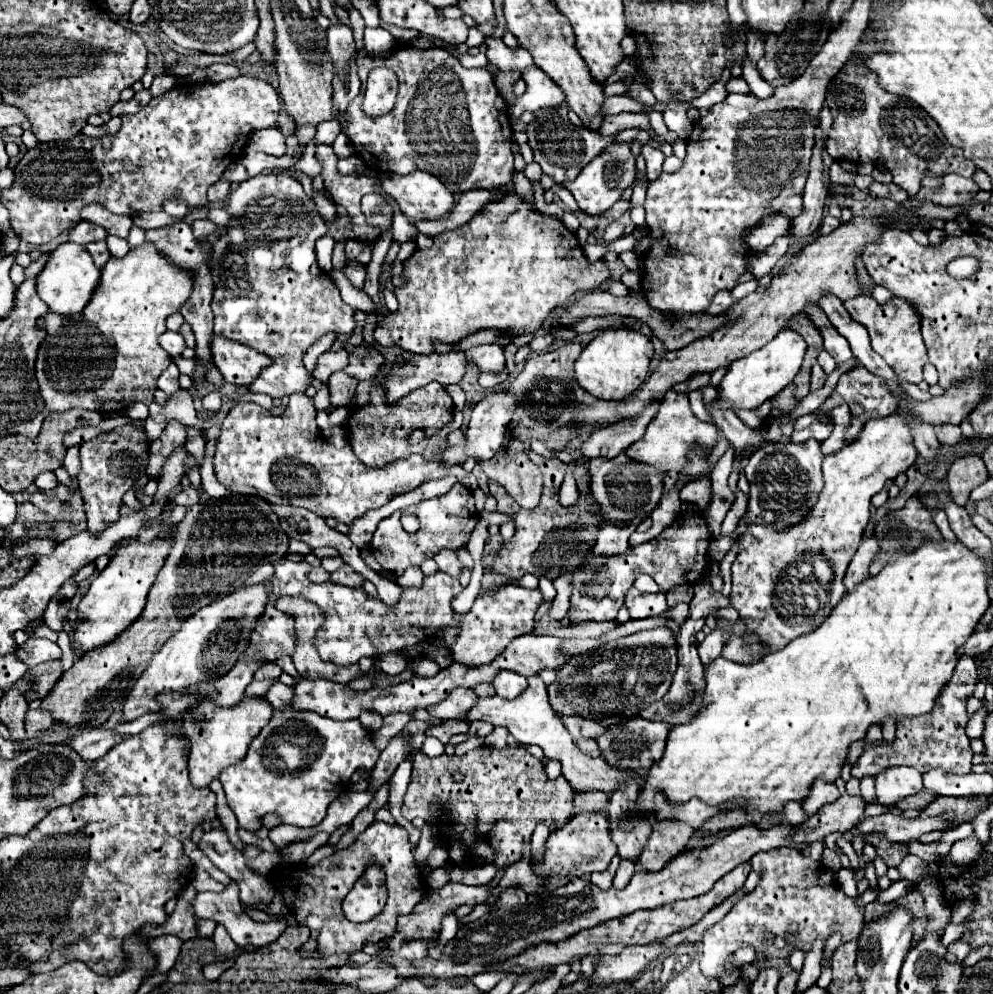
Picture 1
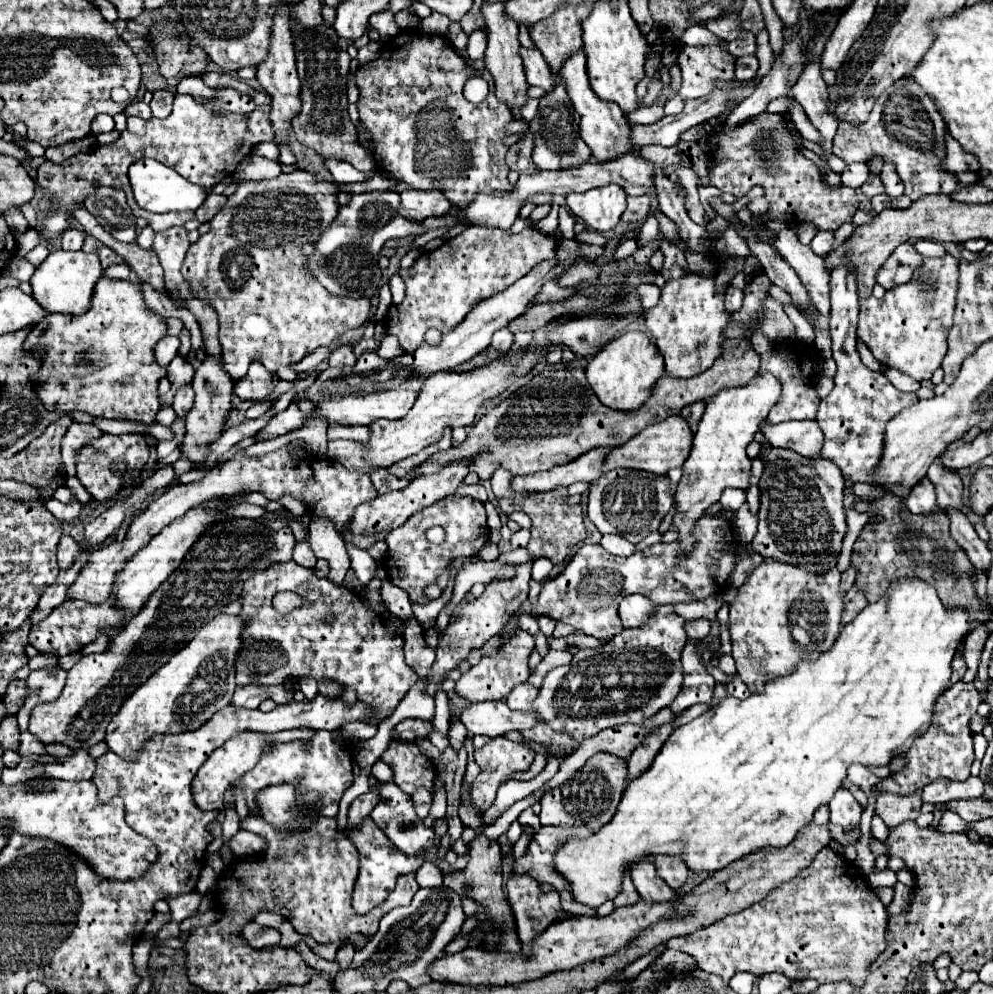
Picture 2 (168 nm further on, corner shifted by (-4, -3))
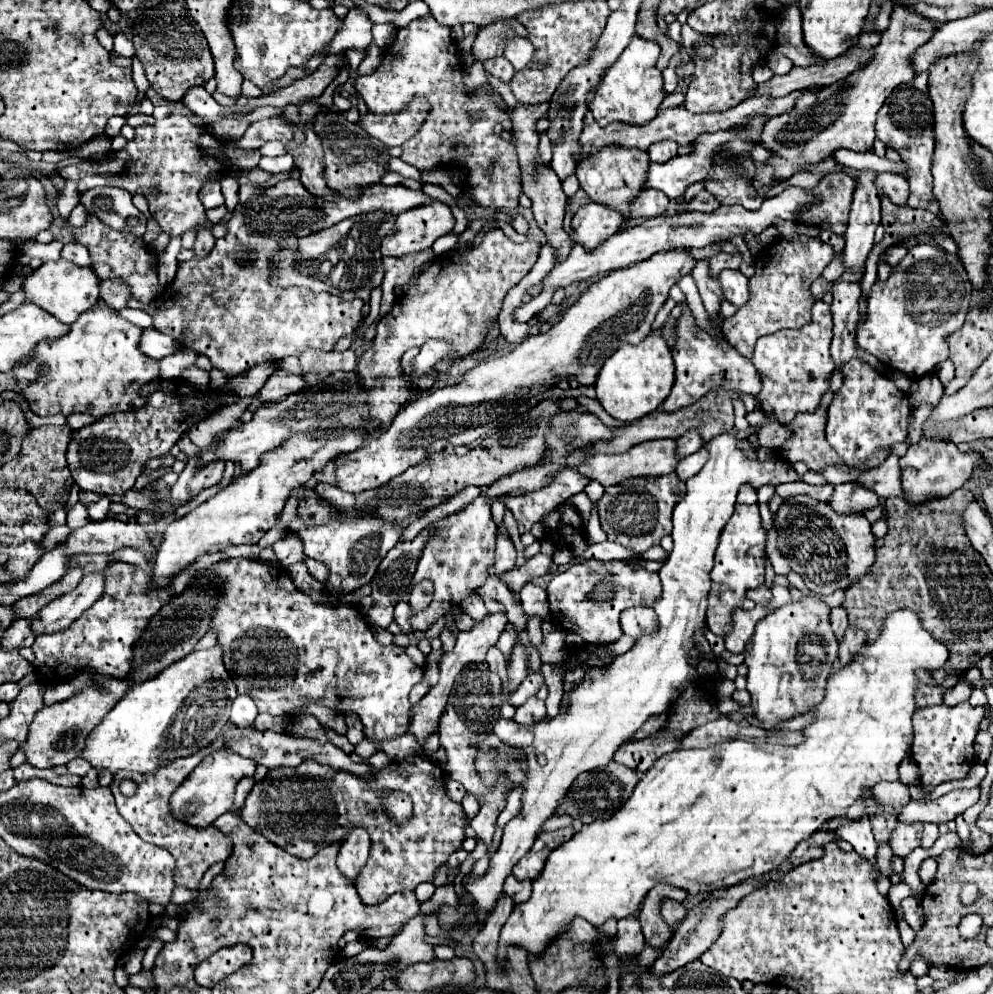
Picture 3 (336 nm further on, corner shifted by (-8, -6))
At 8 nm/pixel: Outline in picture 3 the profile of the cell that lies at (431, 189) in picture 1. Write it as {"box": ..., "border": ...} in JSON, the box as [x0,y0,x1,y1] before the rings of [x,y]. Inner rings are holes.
{"box":[380,200,454,256],"border":[[[434,200],[430,206],[420,206],[418,210],[408,210],[396,216],[394,230],[382,240],[380,252],[384,256],[406,256],[432,248],[434,240],[452,232],[454,218],[450,206]]]}

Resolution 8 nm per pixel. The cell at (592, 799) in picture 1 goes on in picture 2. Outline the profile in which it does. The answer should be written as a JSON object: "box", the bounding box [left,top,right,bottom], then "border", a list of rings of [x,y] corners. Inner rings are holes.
{"box":[540,753,626,831],"border":[[[596,753],[584,763],[582,769],[574,773],[572,779],[564,781],[560,787],[548,791],[542,797],[540,823],[554,827],[586,825],[592,831],[598,831],[614,817],[624,789],[626,789],[626,761],[612,753]]]}

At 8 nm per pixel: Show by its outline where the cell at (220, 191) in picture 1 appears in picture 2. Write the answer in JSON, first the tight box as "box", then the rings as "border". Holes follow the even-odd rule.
{"box":[196,193,228,223],"border":[[[210,193],[204,201],[204,205],[196,211],[196,217],[200,223],[208,223],[224,205],[226,205],[228,197],[226,195],[216,195],[216,193]]]}

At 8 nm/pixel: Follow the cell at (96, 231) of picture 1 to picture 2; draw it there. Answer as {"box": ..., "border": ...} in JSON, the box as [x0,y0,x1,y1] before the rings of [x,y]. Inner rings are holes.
{"box":[62,229,86,251],"border":[[[78,229],[66,231],[62,235],[62,249],[66,249],[66,251],[78,251],[78,249],[82,249],[84,237],[86,237],[84,231],[78,231]]]}

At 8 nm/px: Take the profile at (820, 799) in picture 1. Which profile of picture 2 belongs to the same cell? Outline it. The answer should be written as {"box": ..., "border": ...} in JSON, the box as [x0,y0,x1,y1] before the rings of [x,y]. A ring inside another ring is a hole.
{"box":[828,789,862,829],"border":[[[838,789],[834,799],[828,803],[830,807],[830,823],[840,825],[842,829],[850,829],[852,825],[858,825],[862,815],[862,805],[852,797],[850,791]]]}

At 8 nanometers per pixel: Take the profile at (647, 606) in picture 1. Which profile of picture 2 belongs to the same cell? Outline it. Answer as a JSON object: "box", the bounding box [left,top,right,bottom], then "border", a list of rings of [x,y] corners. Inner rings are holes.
{"box":[620,595,656,627],"border":[[[628,595],[620,603],[620,619],[624,627],[642,627],[652,615],[656,605],[644,595]]]}

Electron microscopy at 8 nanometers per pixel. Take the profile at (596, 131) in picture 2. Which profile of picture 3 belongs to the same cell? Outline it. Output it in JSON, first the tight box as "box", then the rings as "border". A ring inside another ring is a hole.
{"box":[576,146,650,218],"border":[[[616,146],[600,150],[596,156],[582,160],[576,166],[576,176],[580,180],[580,188],[588,194],[592,202],[604,204],[612,210],[618,210],[624,218],[630,216],[630,204],[640,196],[648,178],[650,158],[644,150],[618,150]]]}

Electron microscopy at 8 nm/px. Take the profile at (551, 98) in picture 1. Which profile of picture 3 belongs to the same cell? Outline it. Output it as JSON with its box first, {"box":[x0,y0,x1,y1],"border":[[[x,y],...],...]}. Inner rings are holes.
{"box":[504,34,534,70],"border":[[[506,34],[506,48],[504,48],[504,58],[512,62],[512,66],[516,70],[522,70],[530,64],[532,54],[534,54],[534,46],[530,44],[528,38],[520,38],[516,34]]]}

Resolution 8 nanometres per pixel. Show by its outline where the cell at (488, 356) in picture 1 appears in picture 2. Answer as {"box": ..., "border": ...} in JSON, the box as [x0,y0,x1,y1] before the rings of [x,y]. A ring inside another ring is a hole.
{"box":[492,329,514,355],"border":[[[508,329],[496,331],[494,337],[492,337],[492,349],[506,355],[510,351],[510,347],[512,347],[512,339],[514,339],[514,335]]]}

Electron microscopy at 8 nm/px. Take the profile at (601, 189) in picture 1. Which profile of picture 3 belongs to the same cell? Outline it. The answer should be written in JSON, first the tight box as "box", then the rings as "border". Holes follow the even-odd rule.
{"box":[570,202,624,250],"border":[[[590,202],[580,206],[580,210],[574,214],[570,238],[584,250],[596,250],[620,230],[622,222],[624,220],[618,212],[608,210],[608,206]]]}

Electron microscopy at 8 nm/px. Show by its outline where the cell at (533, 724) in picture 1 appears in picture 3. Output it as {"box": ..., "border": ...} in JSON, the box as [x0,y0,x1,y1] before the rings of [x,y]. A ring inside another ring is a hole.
{"box":[528,616,542,646],"border":[[[536,616],[528,618],[528,636],[534,642],[534,646],[540,646],[542,640],[542,630],[540,630],[540,620]]]}

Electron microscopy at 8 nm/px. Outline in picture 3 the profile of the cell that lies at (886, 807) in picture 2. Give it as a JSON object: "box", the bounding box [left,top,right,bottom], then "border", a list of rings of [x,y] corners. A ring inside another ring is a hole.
{"box":[890,822,922,860],"border":[[[898,822],[898,828],[890,838],[890,848],[894,856],[904,860],[914,848],[920,846],[920,840],[922,840],[922,826],[918,826],[918,822],[916,824]]]}

